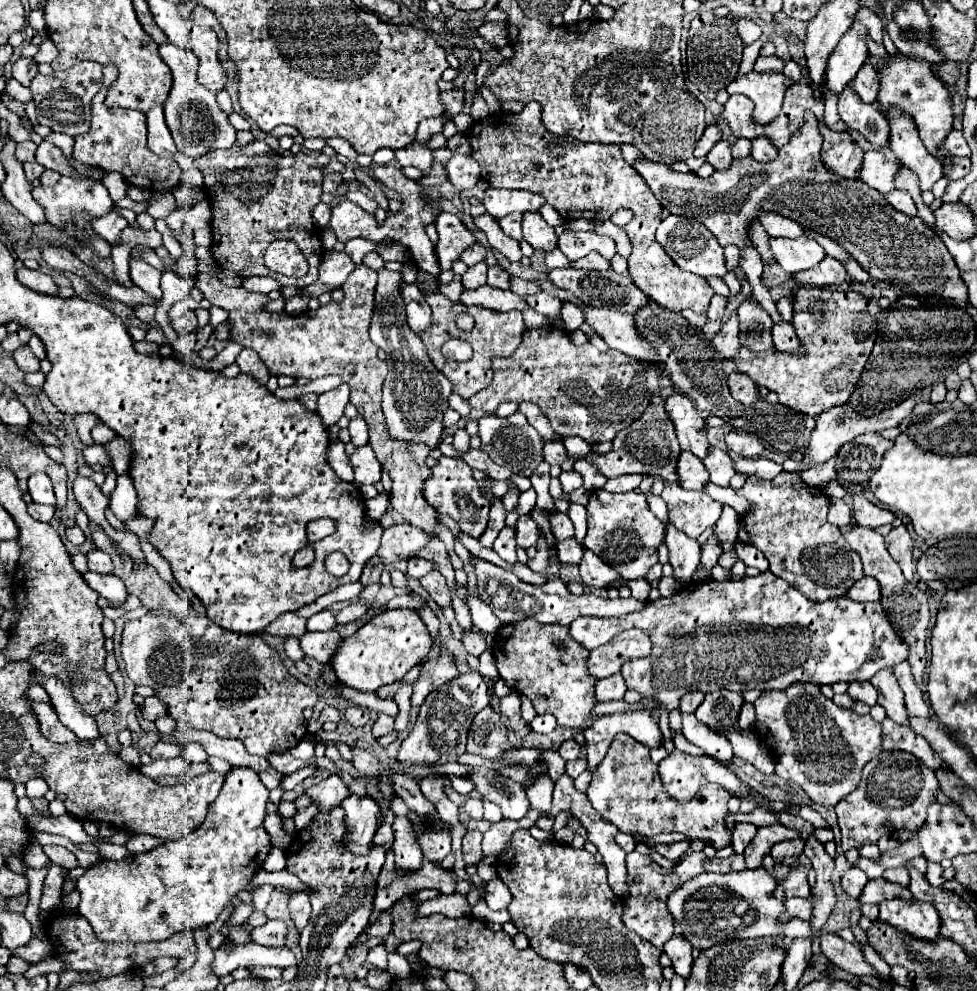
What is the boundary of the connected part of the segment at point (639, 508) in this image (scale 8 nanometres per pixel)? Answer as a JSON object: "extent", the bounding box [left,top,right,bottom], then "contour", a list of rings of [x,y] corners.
{"extent":[586,490,664,580],"contour":[[[594,490],[588,502],[588,534],[586,548],[590,548],[604,562],[612,564],[624,580],[642,578],[658,562],[658,548],[664,540],[664,524],[652,514],[646,496],[640,492],[610,494]]]}

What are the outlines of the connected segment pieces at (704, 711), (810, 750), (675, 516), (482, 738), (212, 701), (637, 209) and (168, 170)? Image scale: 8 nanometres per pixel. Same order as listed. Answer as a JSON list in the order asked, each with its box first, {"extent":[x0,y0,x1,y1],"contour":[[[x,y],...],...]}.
[{"extent":[694,690,744,736],"contour":[[[720,690],[720,692],[710,692],[706,694],[704,702],[698,706],[694,712],[696,718],[708,728],[712,728],[716,734],[726,736],[728,730],[738,728],[738,714],[744,704],[742,694],[730,692],[730,690]]]},{"extent":[754,684,882,806],"contour":[[[794,684],[788,692],[764,692],[754,706],[756,730],[776,760],[776,776],[802,788],[814,804],[836,806],[858,788],[864,764],[882,752],[880,724],[836,706],[814,684]]]},{"extent":[662,484,722,538],"contour":[[[666,484],[662,498],[668,504],[672,524],[690,538],[698,538],[722,514],[722,504],[704,492],[688,492],[676,484]]]},{"extent":[466,706,512,760],"contour":[[[490,706],[480,710],[472,720],[472,728],[468,732],[466,752],[494,760],[494,758],[500,758],[510,748],[512,746],[508,744],[506,728],[502,724],[500,714]]]},{"extent":[122,614,318,756],"contour":[[[146,614],[146,616],[138,618],[138,620],[128,622],[128,624],[124,626],[124,632],[122,632],[122,660],[124,660],[124,664],[126,664],[128,678],[130,678],[136,686],[150,686],[150,688],[154,690],[154,696],[156,696],[158,700],[162,700],[162,702],[168,706],[168,716],[176,722],[176,730],[196,728],[196,730],[210,730],[210,732],[214,732],[214,734],[220,736],[220,738],[236,738],[236,740],[240,740],[240,742],[246,746],[246,750],[248,750],[250,754],[256,754],[256,756],[268,756],[268,754],[276,754],[276,752],[282,754],[282,752],[286,752],[286,750],[292,750],[292,748],[304,738],[304,734],[306,734],[306,720],[304,720],[304,716],[302,716],[302,710],[304,710],[306,706],[314,706],[316,700],[318,700],[318,694],[316,694],[312,688],[308,688],[306,684],[298,682],[294,676],[290,676],[290,672],[286,670],[284,662],[278,658],[276,650],[270,648],[260,636],[234,634],[234,632],[228,632],[228,630],[222,630],[222,628],[216,628],[216,630],[218,630],[218,632],[224,632],[222,638],[218,636],[218,642],[216,642],[218,646],[212,642],[212,638],[206,636],[206,632],[204,632],[200,638],[194,638],[194,636],[190,634],[188,626],[186,626],[184,622],[180,622],[180,620],[176,620],[174,616],[152,616],[152,614]]]},{"extent":[466,102,714,314],"contour":[[[528,102],[518,116],[500,112],[478,120],[466,132],[472,146],[470,156],[480,164],[482,178],[494,188],[516,188],[542,194],[564,220],[608,220],[620,208],[632,210],[634,218],[626,224],[626,234],[632,242],[628,272],[634,284],[646,296],[672,312],[690,308],[696,314],[706,314],[714,290],[706,278],[680,270],[654,240],[654,232],[660,224],[662,204],[648,188],[644,178],[624,160],[620,146],[584,142],[574,144],[566,138],[552,136],[544,128],[540,114],[540,104]]]},{"extent":[74,92,180,192],"contour":[[[98,92],[92,100],[92,128],[88,136],[74,138],[74,160],[104,168],[106,172],[120,172],[126,182],[150,192],[168,192],[180,182],[180,166],[176,160],[160,158],[146,146],[146,116],[128,108],[104,106],[104,96]]]}]

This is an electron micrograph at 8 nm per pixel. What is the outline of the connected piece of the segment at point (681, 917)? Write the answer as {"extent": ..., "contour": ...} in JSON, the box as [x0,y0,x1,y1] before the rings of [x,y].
{"extent":[668,866,812,950],"contour":[[[762,866],[730,874],[698,874],[670,894],[668,912],[672,914],[674,922],[680,924],[682,934],[692,944],[692,948],[700,950],[728,940],[746,940],[776,934],[786,934],[788,938],[812,936],[806,922],[788,922],[786,928],[780,928],[776,924],[776,918],[784,910],[782,902],[773,896],[777,883],[776,878]]]}

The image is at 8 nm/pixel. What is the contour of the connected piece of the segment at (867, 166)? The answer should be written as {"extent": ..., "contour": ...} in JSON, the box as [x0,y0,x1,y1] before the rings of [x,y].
{"extent":[858,150,902,194],"contour":[[[868,150],[864,154],[864,164],[858,180],[864,180],[864,184],[880,190],[882,194],[888,194],[894,190],[894,178],[900,166],[902,164],[898,160],[888,160],[882,152]]]}

